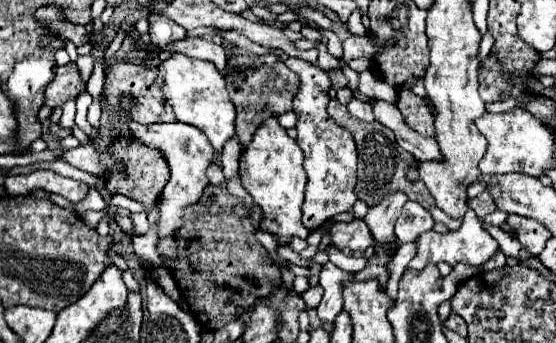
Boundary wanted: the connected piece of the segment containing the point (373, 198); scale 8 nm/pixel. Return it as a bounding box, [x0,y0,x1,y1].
[328,100,434,208]

